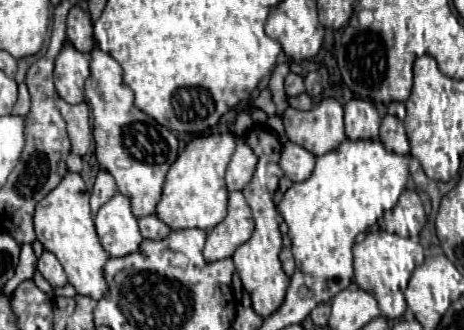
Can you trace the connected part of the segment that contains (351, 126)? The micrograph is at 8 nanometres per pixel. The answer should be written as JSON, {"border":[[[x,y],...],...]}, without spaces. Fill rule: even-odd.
{"border":[[[350,100],[344,106],[344,126],[350,140],[374,140],[380,130],[380,116],[372,102]]]}

